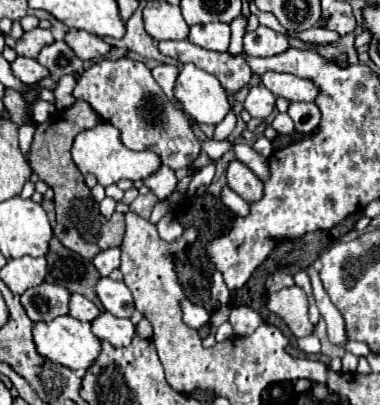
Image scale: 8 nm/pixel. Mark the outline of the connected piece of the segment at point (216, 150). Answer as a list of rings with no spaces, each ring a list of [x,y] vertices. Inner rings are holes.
[[[193,125],[193,131],[195,131],[195,135],[197,135],[197,139],[201,141],[201,147],[203,147],[203,151],[213,159],[213,161],[217,161],[229,147],[231,147],[231,143],[229,141],[215,141],[215,139],[205,139],[203,137],[203,133],[201,133],[201,129],[199,129],[199,125]]]

